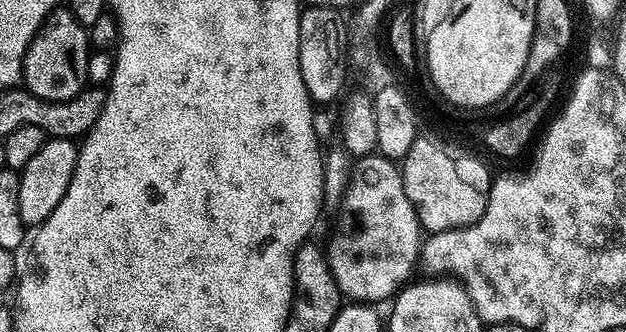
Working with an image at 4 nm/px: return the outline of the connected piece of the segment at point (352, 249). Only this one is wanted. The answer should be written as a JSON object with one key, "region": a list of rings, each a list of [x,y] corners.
{"region":[[[380,153],[363,155],[347,175],[340,200],[341,216],[337,219],[337,228],[329,239],[329,247],[324,248],[325,259],[329,262],[331,273],[339,285],[342,296],[354,304],[377,305],[380,299],[392,300],[402,287],[410,282],[413,267],[418,266],[423,242],[423,228],[417,219],[413,203],[407,201],[403,189],[403,177],[400,166],[394,160]]]}

